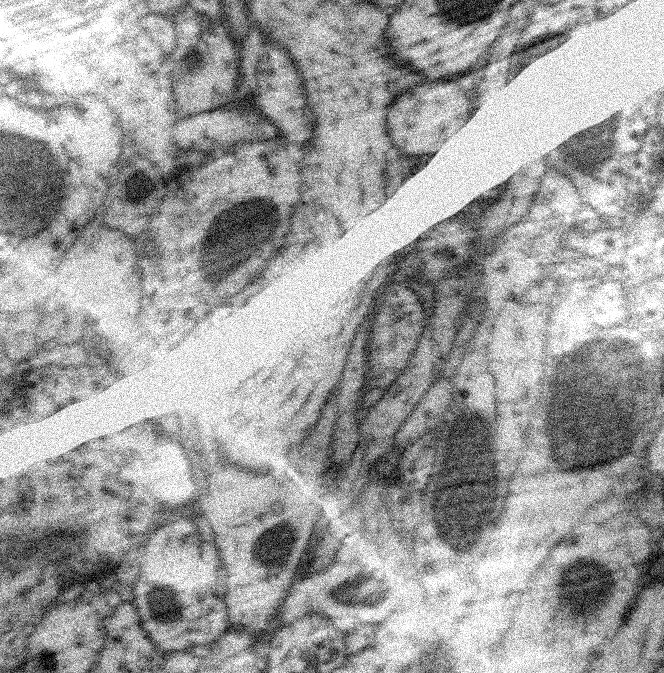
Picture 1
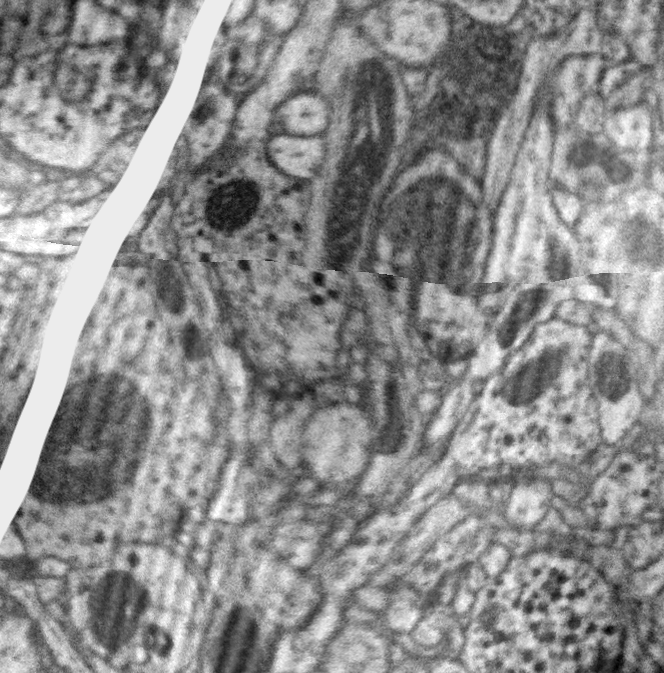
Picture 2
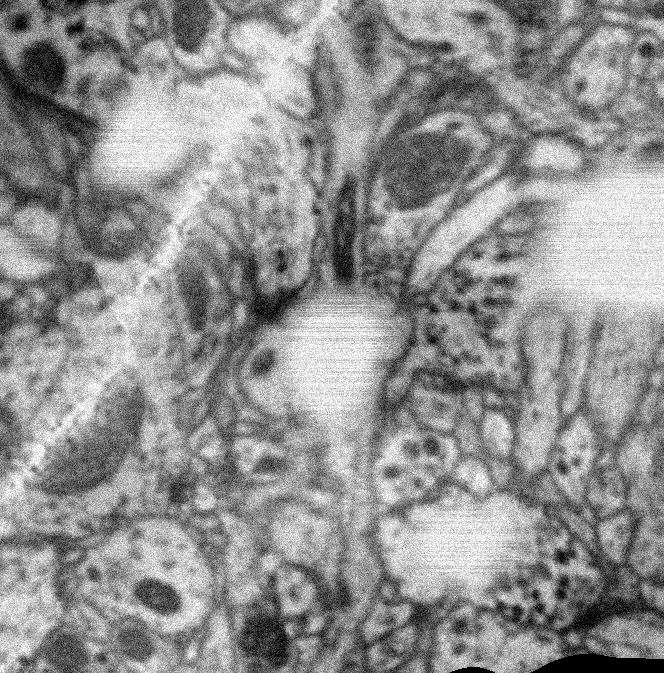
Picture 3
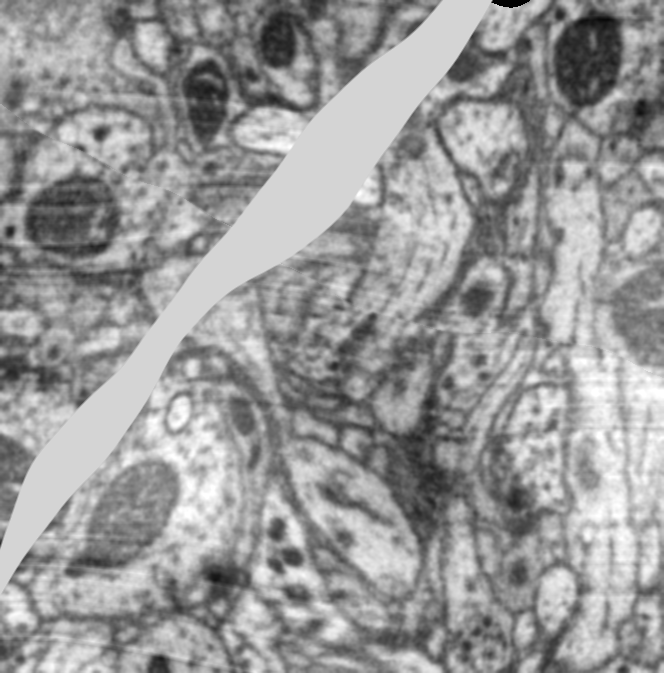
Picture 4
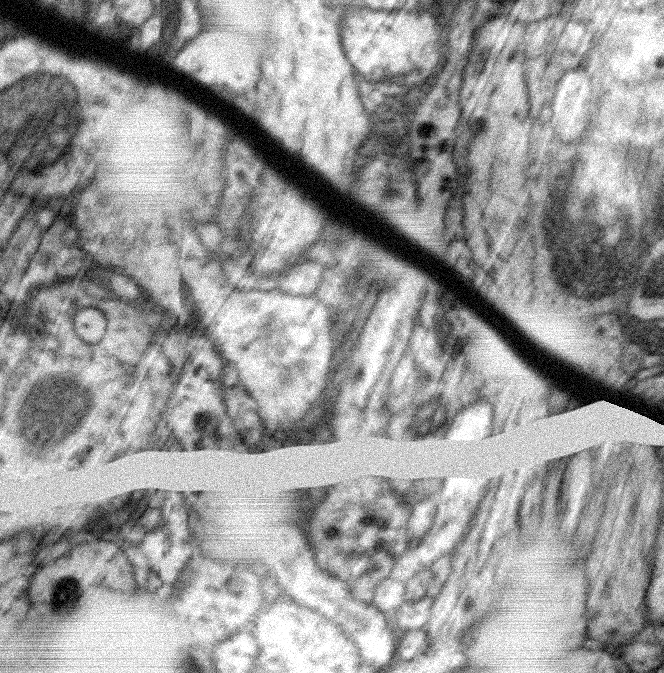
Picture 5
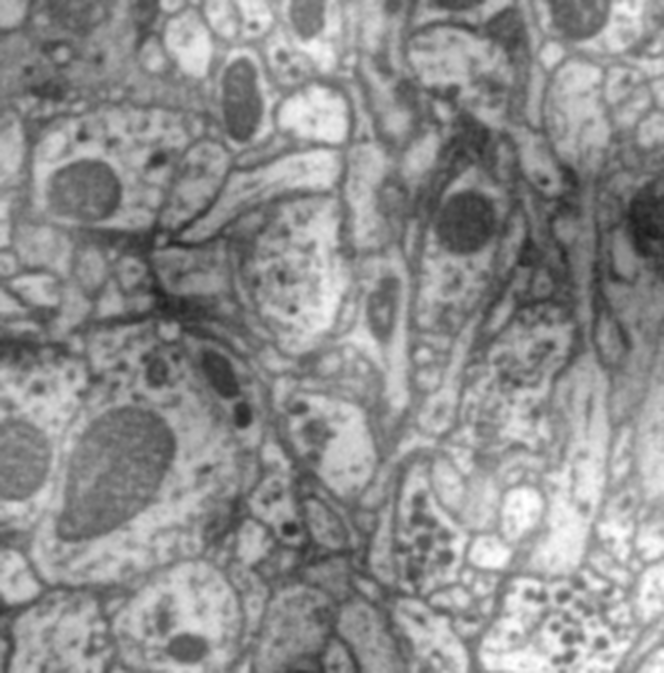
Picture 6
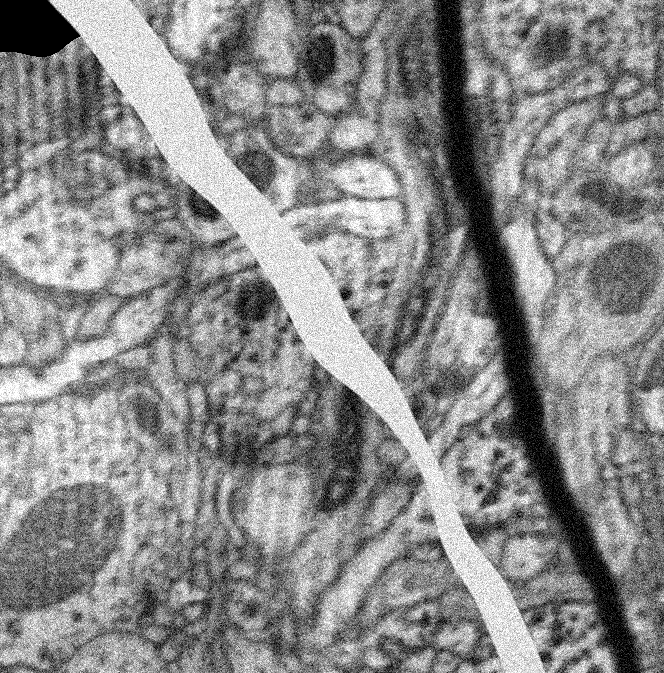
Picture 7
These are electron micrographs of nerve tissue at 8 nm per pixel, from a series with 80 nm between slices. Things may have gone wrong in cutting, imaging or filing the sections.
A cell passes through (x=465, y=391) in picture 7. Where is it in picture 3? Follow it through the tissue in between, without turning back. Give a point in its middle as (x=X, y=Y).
(x=552, y=175)

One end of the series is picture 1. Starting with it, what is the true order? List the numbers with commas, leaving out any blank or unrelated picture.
1, 5, 4, 6, 3, 7, 2

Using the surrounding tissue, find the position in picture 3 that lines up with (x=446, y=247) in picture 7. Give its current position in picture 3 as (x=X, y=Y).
(x=359, y=143)

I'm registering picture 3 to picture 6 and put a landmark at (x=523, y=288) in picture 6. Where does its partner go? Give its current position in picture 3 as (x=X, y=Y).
(x=475, y=227)

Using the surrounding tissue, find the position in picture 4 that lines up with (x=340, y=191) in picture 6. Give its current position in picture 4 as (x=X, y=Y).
(x=371, y=249)

